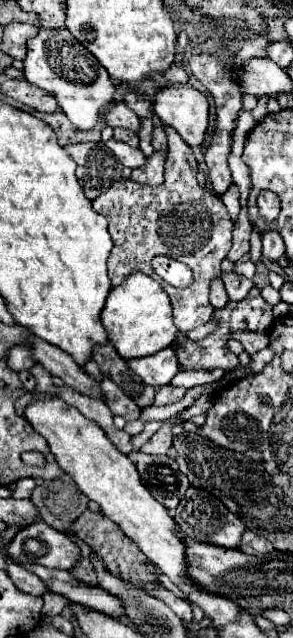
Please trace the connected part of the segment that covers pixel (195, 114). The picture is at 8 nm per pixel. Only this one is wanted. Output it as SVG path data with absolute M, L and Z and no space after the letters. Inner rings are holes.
M167 84L157 90L153 112L163 124L175 128L191 148L201 146L209 124L209 102L203 92L191 84Z

